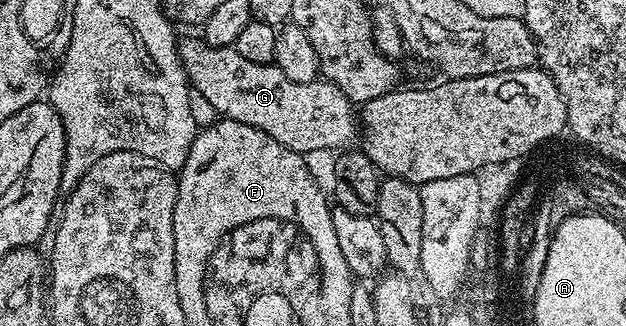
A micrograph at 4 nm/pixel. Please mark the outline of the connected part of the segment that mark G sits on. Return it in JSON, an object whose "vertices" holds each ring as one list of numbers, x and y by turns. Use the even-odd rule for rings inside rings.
{"vertices":[[199,37,196,38,188,38,185,42,183,39,179,43,180,60,188,73,191,89,202,92,202,96,206,96,210,104,214,104,217,115,247,126,255,126,263,134,270,135,285,150,291,150,293,154,301,156,309,156,308,154,314,153,315,150,339,151,349,145,347,142,355,134,357,137,358,114,357,111,356,114,352,111,354,103,333,82,317,80,298,84,290,80,290,76,286,76,286,72,282,72,275,64,271,66,254,64,251,60,246,60,246,56,239,54,233,47,212,46]]}

